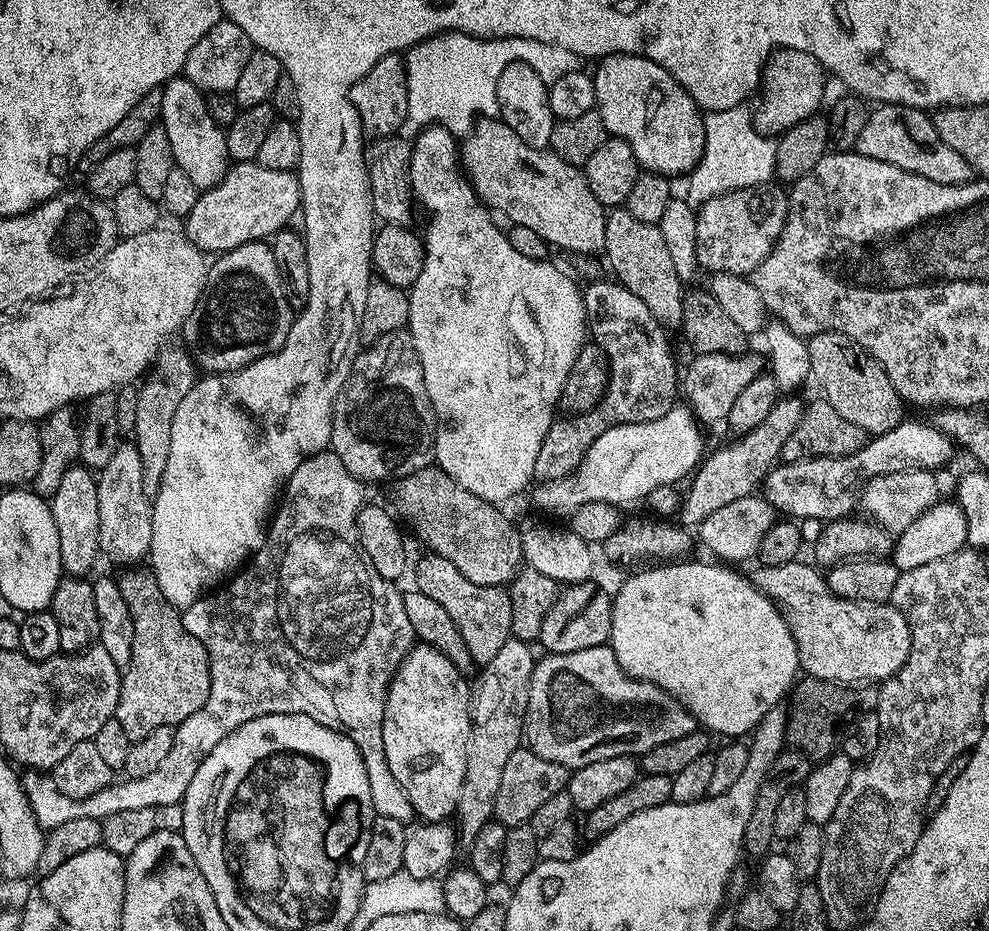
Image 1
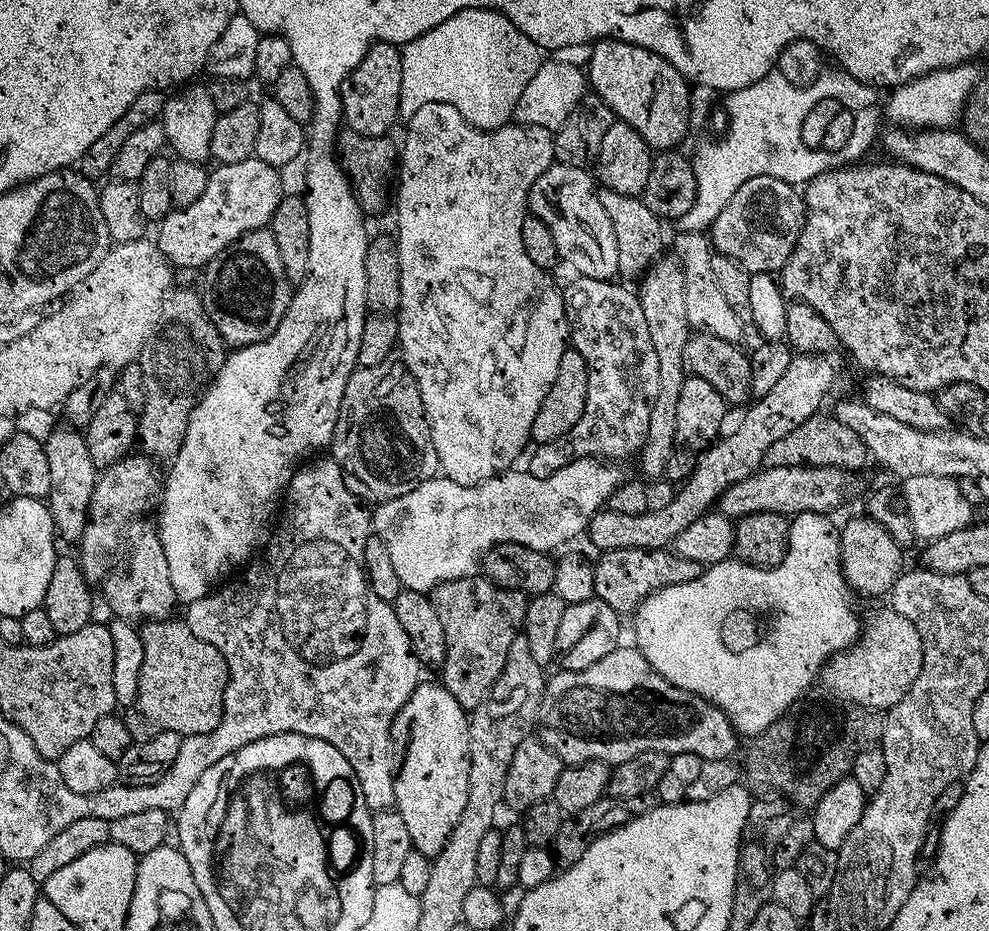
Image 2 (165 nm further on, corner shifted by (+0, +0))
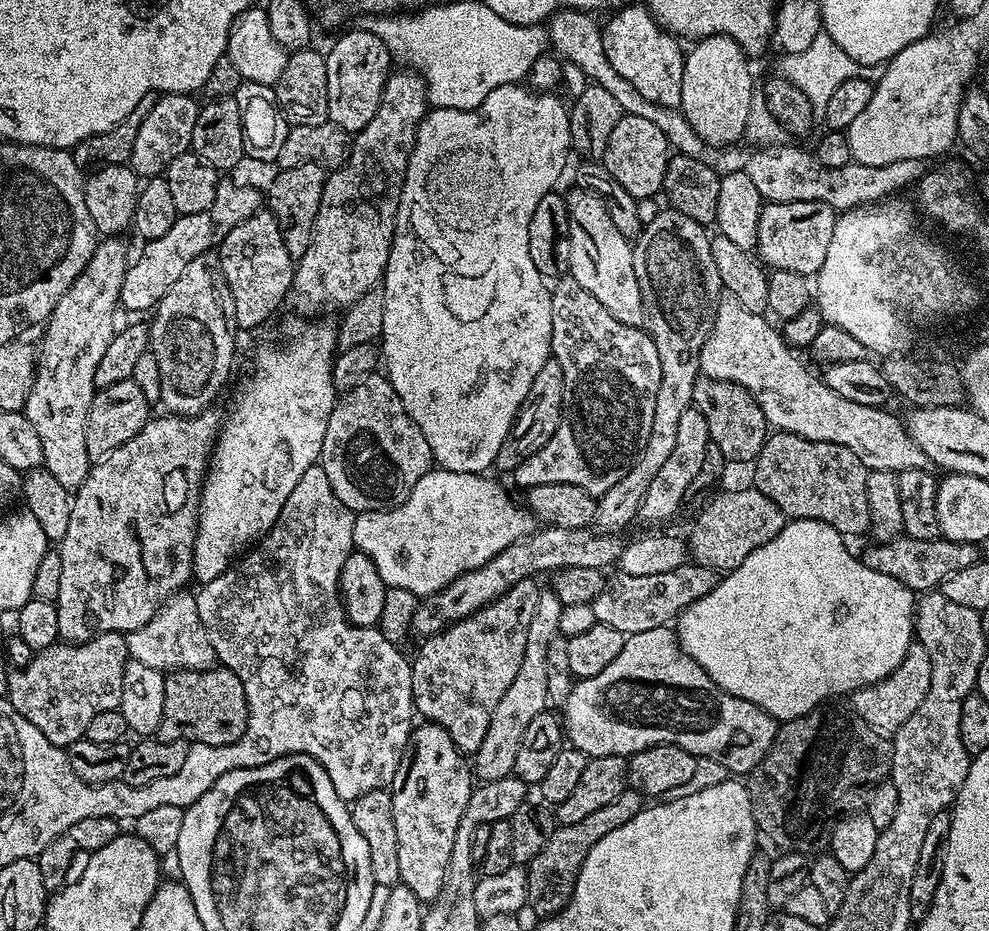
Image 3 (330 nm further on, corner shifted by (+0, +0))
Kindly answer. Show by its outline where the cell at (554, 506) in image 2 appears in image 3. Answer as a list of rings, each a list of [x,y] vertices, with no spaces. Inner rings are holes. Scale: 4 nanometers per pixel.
[[[439,466],[433,467],[414,482],[410,498],[398,507],[359,513],[352,531],[353,545],[366,553],[374,566],[378,566],[378,574],[382,574],[382,582],[389,588],[410,590],[410,594],[418,598],[432,596],[450,586],[454,578],[478,570],[478,566],[486,566],[486,562],[506,550],[506,546],[537,531],[538,521],[527,507],[520,505],[519,508],[515,498],[498,481],[488,478],[479,472],[451,472]]]

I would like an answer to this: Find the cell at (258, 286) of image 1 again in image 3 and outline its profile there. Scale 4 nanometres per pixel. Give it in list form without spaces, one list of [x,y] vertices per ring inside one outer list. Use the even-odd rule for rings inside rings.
[[[267,210],[255,212],[250,218],[246,218],[246,222],[238,222],[238,226],[234,226],[234,230],[230,230],[230,234],[226,234],[226,238],[221,242],[218,255],[220,258],[220,273],[226,278],[226,286],[230,286],[230,294],[234,298],[234,320],[241,329],[256,328],[259,324],[264,324],[276,312],[276,307],[283,302],[284,299],[289,299],[292,290],[292,273],[294,271],[294,261],[290,253],[286,250],[286,242],[282,238],[282,230],[278,226],[276,217]]]

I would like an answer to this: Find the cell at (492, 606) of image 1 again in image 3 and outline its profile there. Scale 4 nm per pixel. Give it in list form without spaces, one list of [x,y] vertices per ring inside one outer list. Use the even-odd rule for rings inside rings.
[[[530,579],[510,586],[510,590],[506,590],[506,594],[499,596],[494,603],[427,637],[416,657],[411,657],[413,709],[419,715],[421,712],[427,723],[442,726],[462,753],[474,754],[478,746],[482,746],[482,738],[486,738],[486,730],[490,730],[494,706],[502,702],[502,694],[506,694],[506,690],[510,690],[510,682],[518,678],[518,666],[522,666],[522,654],[526,654],[526,634],[538,606],[538,594],[542,591],[541,585],[536,583],[535,579]]]

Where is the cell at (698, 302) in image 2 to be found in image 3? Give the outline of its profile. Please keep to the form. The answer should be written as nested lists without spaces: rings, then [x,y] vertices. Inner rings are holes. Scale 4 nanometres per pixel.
[[[724,294],[716,301],[716,315],[712,317],[712,329],[708,332],[706,342],[700,351],[700,375],[715,380],[734,382],[745,388],[762,406],[762,414],[768,419],[773,429],[789,432],[814,442],[834,442],[838,446],[846,446],[846,450],[854,450],[858,458],[870,470],[886,470],[897,474],[915,468],[928,468],[926,454],[910,438],[905,421],[900,420],[887,407],[862,406],[858,402],[850,402],[850,398],[842,398],[842,394],[834,394],[830,386],[819,375],[816,376],[799,360],[797,353],[788,347],[783,335],[776,332],[764,321],[765,317],[754,310],[746,310],[738,298]]]

